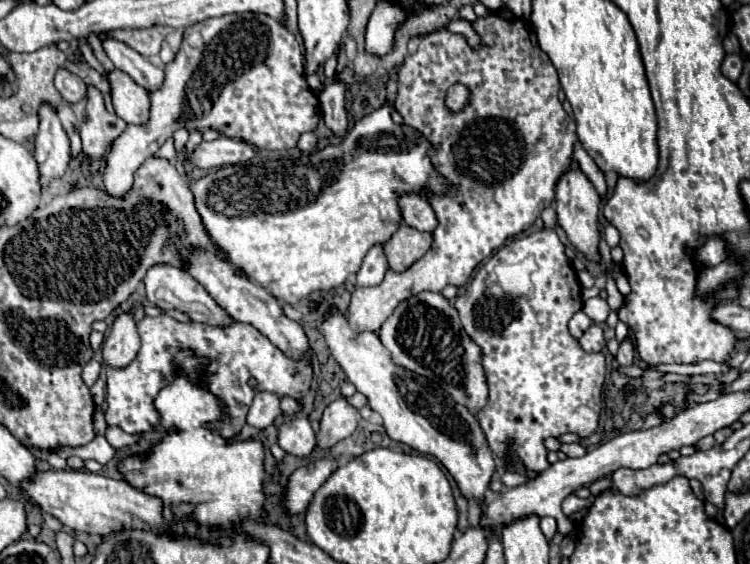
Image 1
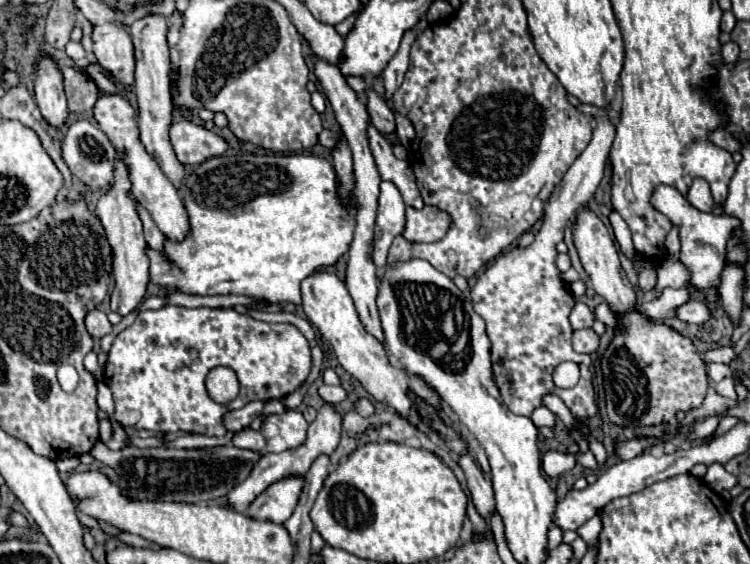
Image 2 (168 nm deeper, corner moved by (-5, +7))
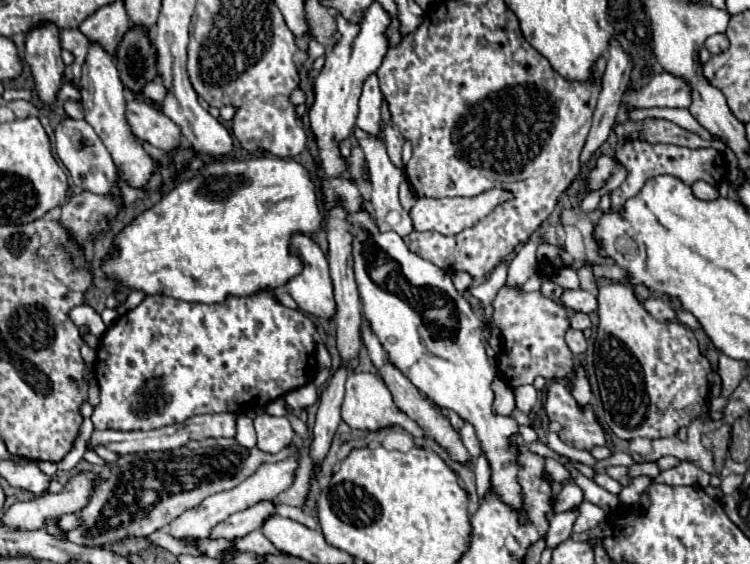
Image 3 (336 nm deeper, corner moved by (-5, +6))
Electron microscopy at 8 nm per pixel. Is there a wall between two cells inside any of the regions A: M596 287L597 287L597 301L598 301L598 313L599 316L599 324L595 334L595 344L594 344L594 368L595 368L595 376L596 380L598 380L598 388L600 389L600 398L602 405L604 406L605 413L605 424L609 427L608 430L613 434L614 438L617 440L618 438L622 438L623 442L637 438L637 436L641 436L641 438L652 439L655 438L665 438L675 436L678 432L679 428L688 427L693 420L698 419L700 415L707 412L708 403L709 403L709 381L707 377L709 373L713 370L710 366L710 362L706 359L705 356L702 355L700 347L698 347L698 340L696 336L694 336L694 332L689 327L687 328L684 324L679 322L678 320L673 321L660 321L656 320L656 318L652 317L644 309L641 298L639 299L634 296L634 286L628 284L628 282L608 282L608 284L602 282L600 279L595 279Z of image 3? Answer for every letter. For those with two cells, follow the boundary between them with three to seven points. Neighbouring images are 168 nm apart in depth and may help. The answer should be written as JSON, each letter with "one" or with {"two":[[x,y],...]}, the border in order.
{"A":"one"}

